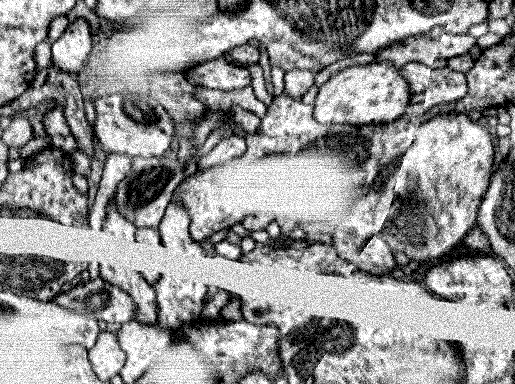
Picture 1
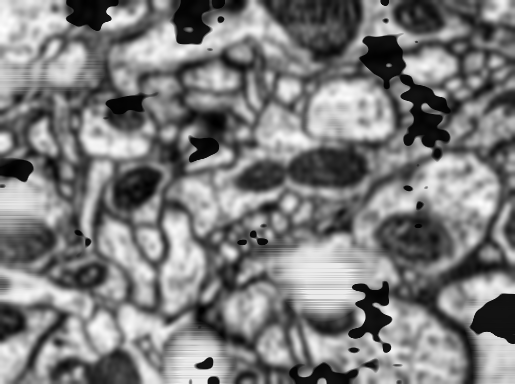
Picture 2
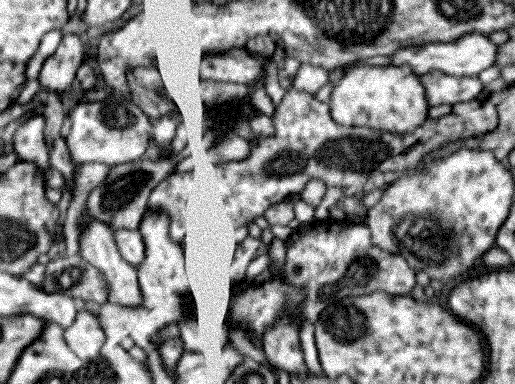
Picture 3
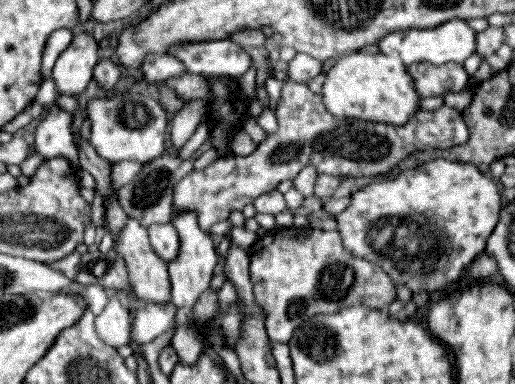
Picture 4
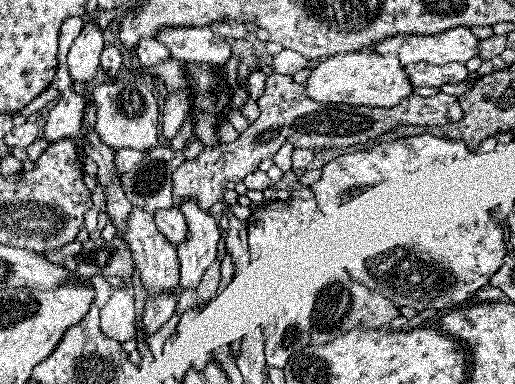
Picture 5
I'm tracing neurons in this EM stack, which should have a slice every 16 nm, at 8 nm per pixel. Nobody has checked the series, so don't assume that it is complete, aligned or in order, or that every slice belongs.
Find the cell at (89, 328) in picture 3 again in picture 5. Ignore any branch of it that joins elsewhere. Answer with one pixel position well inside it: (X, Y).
(118, 316)

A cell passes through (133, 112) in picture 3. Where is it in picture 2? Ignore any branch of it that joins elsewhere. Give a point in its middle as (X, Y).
(119, 130)

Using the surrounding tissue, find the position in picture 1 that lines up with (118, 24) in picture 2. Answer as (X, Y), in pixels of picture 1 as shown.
(117, 13)

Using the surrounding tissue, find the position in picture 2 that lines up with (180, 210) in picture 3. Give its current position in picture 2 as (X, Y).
(197, 209)

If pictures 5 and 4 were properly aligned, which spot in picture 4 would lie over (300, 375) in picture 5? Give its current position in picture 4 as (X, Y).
(307, 347)

